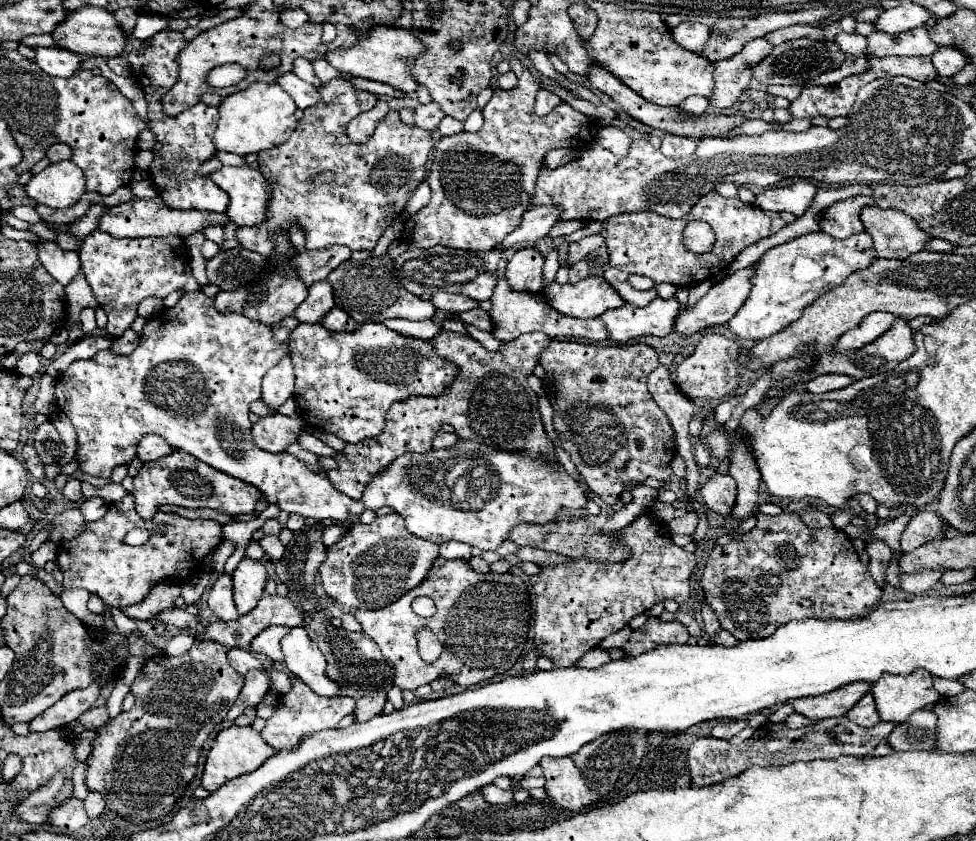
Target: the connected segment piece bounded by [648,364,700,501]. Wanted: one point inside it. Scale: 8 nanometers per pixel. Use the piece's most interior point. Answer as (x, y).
(679, 408)

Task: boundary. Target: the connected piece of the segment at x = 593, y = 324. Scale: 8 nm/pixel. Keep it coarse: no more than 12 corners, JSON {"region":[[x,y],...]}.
{"region":[[498,280],[492,334],[512,342],[528,332],[604,342],[600,318],[560,316],[530,292]]}

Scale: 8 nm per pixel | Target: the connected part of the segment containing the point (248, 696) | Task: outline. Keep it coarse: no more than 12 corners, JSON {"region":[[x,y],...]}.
{"region":[[264,670],[248,672],[242,694],[228,712],[228,720],[244,708],[260,704],[270,688]]}

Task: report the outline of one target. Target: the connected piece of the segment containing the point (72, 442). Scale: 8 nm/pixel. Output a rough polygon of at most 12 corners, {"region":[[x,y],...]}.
{"region":[[57,410],[52,422],[65,446],[61,468],[76,452],[77,435],[64,413]]}

